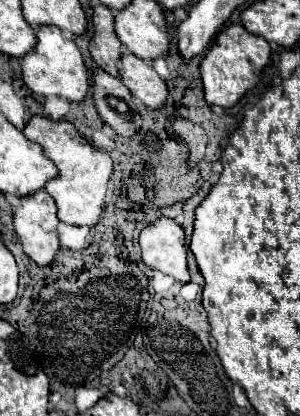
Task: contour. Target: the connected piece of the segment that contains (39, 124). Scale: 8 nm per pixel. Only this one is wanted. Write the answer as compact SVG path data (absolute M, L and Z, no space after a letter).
M35 115L25 125L23 133L31 141L39 143L45 151L45 157L51 159L59 169L59 177L45 185L45 191L55 199L59 207L59 219L67 225L95 227L103 213L107 181L113 173L113 161L109 153L95 149L91 143L87 143L85 137L81 137L79 131L67 121L51 121L49 117Z

